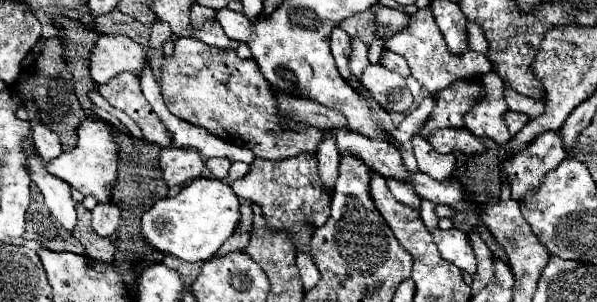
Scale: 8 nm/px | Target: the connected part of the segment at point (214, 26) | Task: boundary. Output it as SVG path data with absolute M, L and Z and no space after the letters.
M218 20L206 22L200 32L188 34L188 36L194 36L194 38L198 38L198 40L210 44L210 46L216 46L216 48L228 48L230 42L232 42L232 40L226 38L226 34L224 34L224 30L222 30L222 26Z

